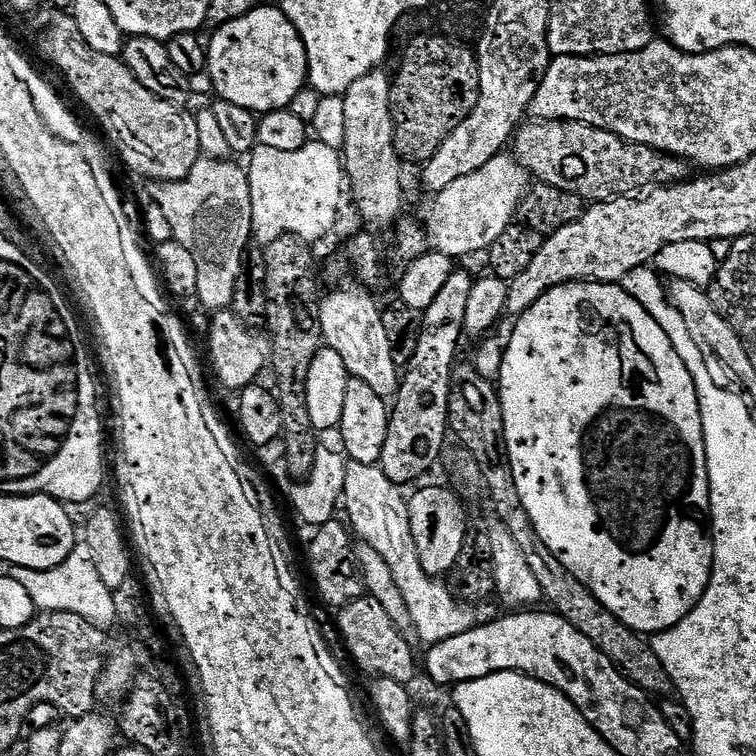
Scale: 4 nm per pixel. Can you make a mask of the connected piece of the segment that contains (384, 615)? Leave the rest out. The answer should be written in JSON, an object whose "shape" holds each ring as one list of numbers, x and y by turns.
{"shape":[[365,594,343,605,339,610,344,613,344,620,348,620,348,624,344,624,344,628,348,628,348,636,343,639,343,643,352,651,350,656,353,661,364,660,364,664,376,664,376,668,384,668,384,676,390,678,404,676,405,686,411,685,416,680,418,656,416,660,411,639,398,630,393,619,389,617,389,612,385,611,380,602]]}

